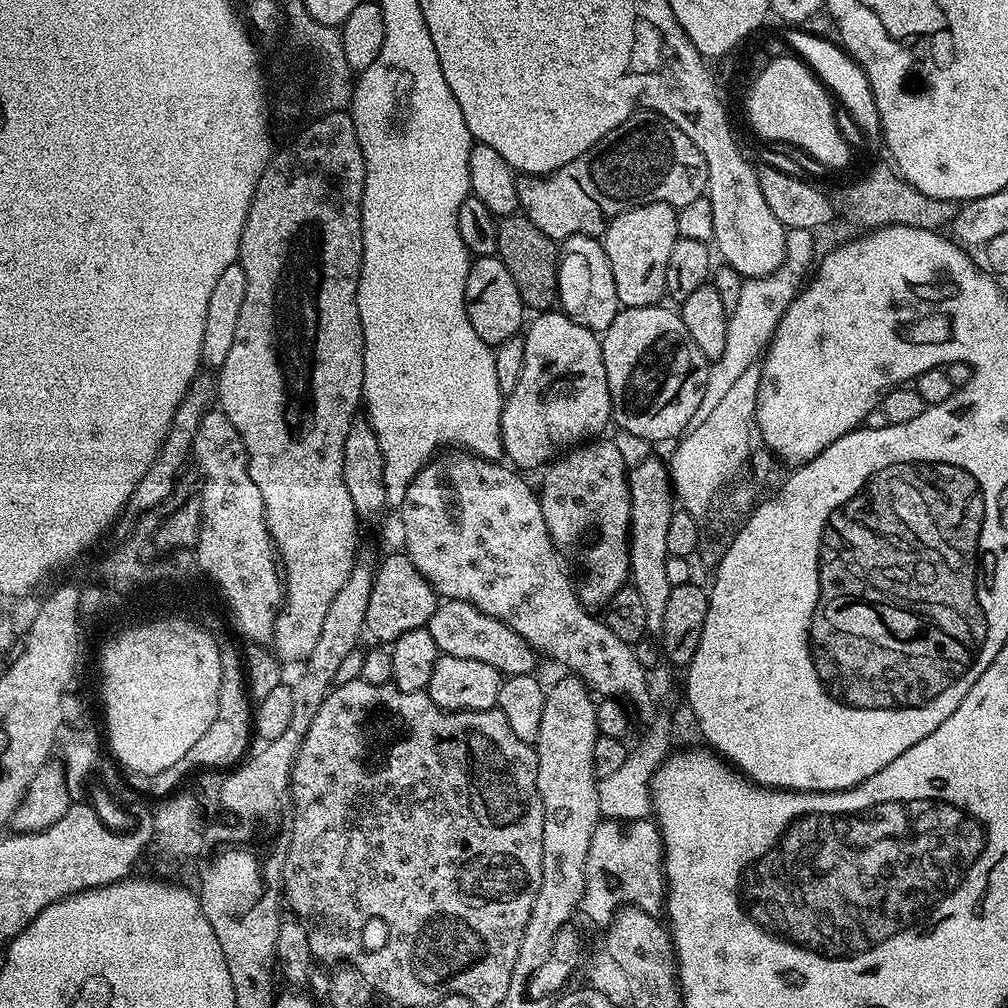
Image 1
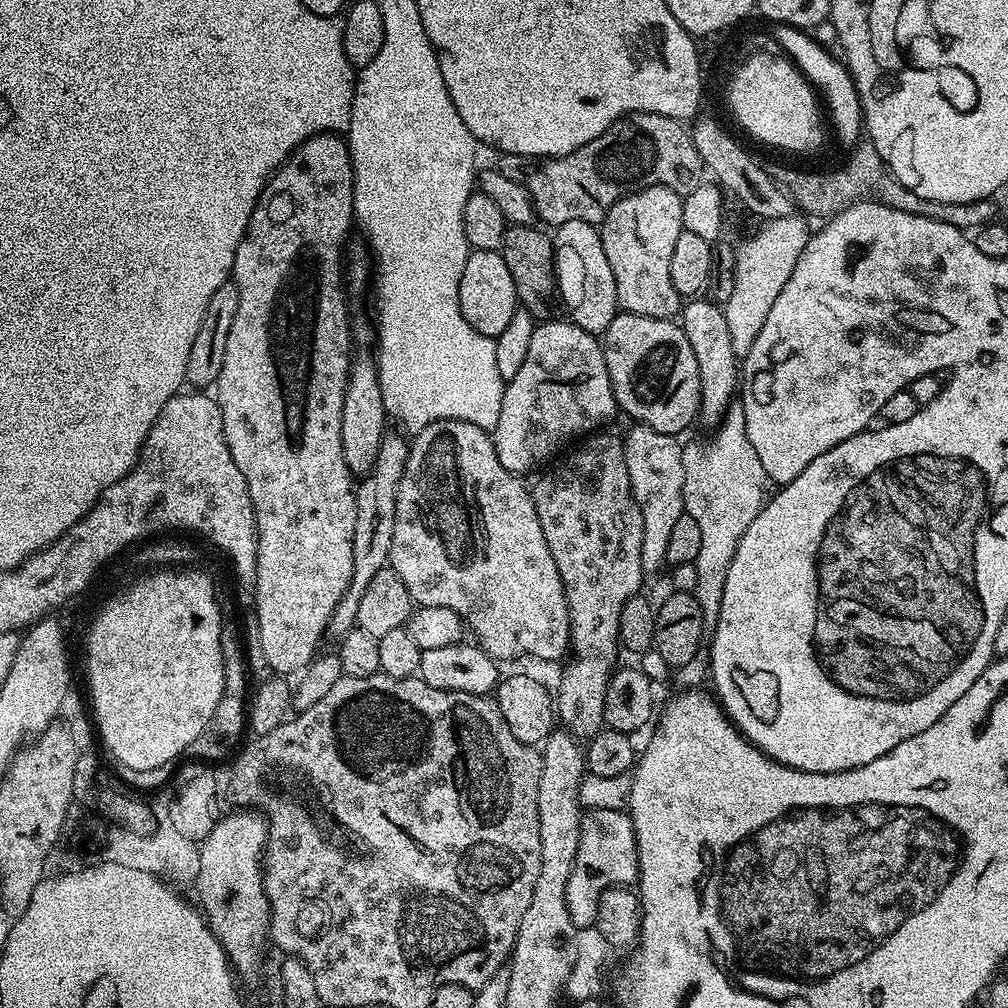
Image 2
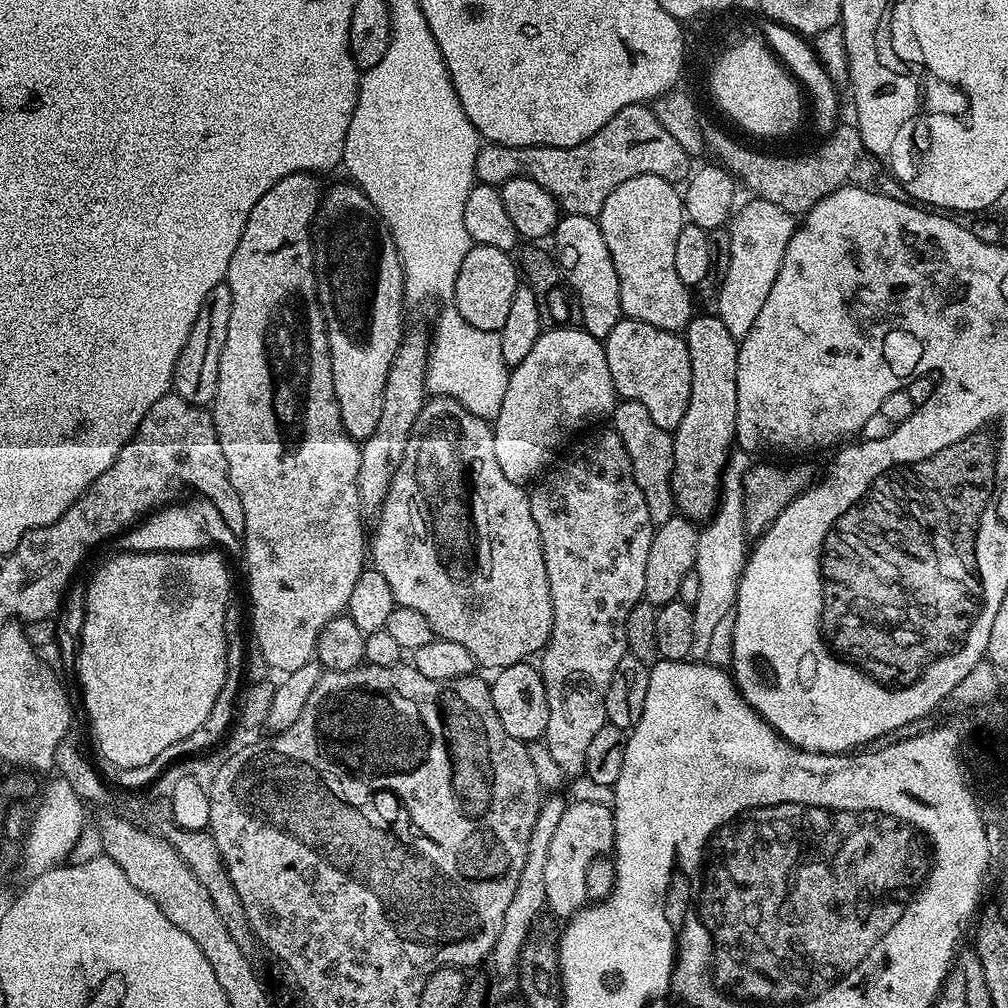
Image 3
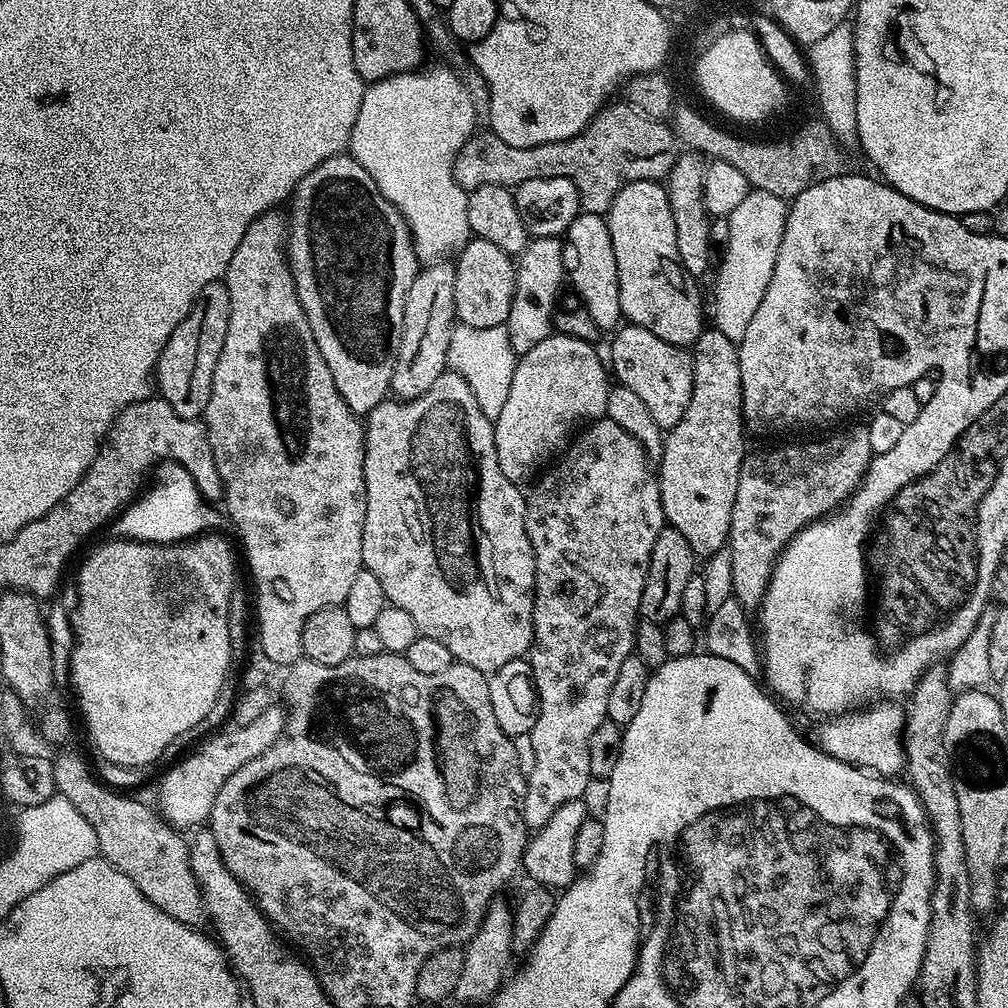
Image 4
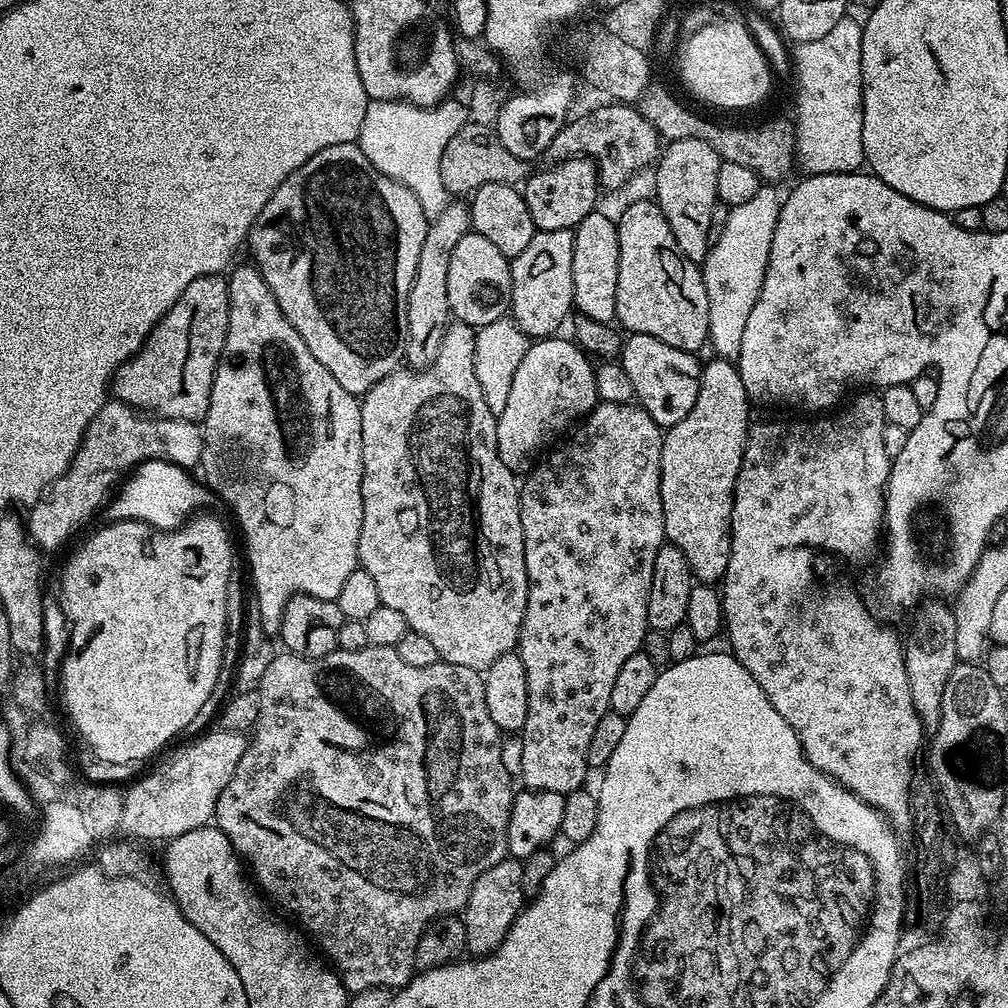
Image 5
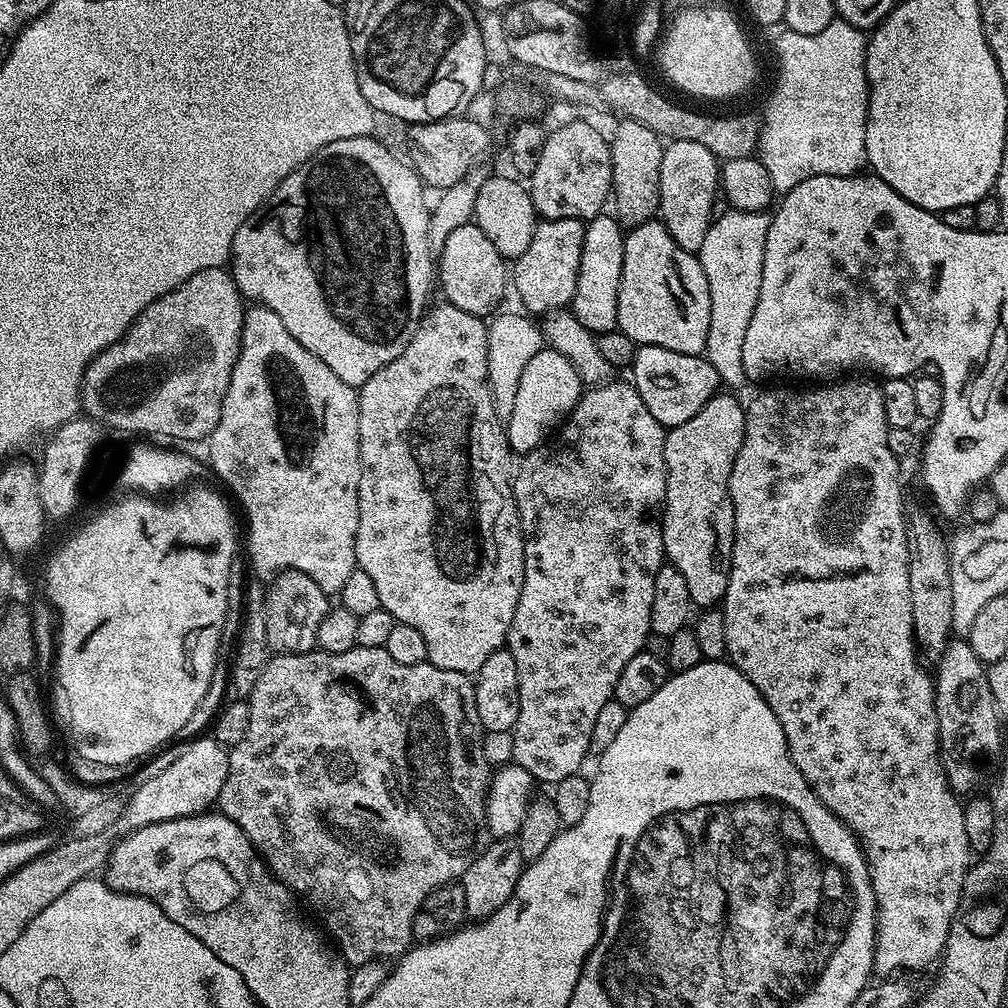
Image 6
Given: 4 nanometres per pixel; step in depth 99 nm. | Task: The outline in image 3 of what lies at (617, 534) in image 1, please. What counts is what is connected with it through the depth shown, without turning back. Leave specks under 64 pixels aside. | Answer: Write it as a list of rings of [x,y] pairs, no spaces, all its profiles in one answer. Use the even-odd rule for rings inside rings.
[[[611,430],[595,432],[588,434],[593,434],[593,436],[585,435],[583,437],[585,440],[560,465],[557,463],[551,470],[545,471],[535,481],[535,484],[537,483],[536,489],[531,489],[528,498],[530,514],[534,514],[534,522],[538,526],[538,538],[542,538],[542,558],[546,562],[546,582],[550,582],[550,606],[552,607],[550,638],[548,639],[548,645],[542,649],[542,655],[538,660],[540,676],[544,680],[546,698],[548,699],[548,721],[542,740],[548,745],[550,754],[554,756],[554,761],[558,762],[566,774],[572,774],[572,772],[574,772],[573,774],[583,773],[586,750],[589,748],[594,734],[598,734],[598,730],[602,730],[602,726],[608,719],[606,714],[606,690],[610,690],[610,678],[614,678],[614,670],[618,667],[618,662],[622,662],[622,658],[628,651],[626,640],[627,615],[630,614],[631,608],[636,603],[644,600],[646,558],[650,554],[650,542],[654,531],[654,526],[650,522],[650,510],[646,506],[646,498],[642,498],[642,490],[638,490],[638,482],[634,482],[630,458],[626,454],[626,446],[622,446],[622,438],[618,438],[618,434]]]

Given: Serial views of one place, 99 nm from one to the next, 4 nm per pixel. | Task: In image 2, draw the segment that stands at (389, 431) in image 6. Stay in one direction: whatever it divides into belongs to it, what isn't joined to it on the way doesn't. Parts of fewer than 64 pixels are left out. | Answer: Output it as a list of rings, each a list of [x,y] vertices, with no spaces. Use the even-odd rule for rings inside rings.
[[[435,420],[411,437],[408,450],[408,461],[404,477],[396,499],[394,514],[394,534],[390,542],[391,568],[402,578],[402,586],[410,594],[413,605],[444,606],[446,610],[454,610],[458,618],[464,622],[465,629],[472,632],[480,648],[490,654],[497,662],[516,660],[519,656],[537,656],[540,660],[563,661],[570,652],[570,618],[568,603],[562,586],[562,578],[558,574],[558,566],[554,566],[554,558],[550,558],[550,546],[546,546],[546,534],[542,534],[542,522],[538,522],[538,510],[534,510],[534,502],[529,485],[523,484],[521,477],[515,472],[506,470],[502,462],[498,462],[495,439],[485,429],[479,428],[465,420]]]

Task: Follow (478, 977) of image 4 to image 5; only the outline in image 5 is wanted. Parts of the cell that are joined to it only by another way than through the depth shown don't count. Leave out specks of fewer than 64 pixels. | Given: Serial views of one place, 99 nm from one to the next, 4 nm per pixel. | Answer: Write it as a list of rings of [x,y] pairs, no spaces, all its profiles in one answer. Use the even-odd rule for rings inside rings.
[[[505,858],[478,876],[471,887],[470,898],[462,914],[466,930],[466,950],[475,957],[488,955],[504,940],[516,915],[525,905],[525,894],[522,890],[523,863],[515,858]]]

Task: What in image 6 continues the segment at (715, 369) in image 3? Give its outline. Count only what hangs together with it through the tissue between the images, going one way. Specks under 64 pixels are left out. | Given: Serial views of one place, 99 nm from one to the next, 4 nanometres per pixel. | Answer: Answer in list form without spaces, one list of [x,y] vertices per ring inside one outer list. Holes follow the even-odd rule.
[[[717,394],[682,426],[667,429],[666,498],[664,499],[664,554],[686,578],[690,598],[697,609],[711,609],[723,601],[732,569],[734,506],[728,483],[734,458],[744,441],[744,409],[732,396]]]

